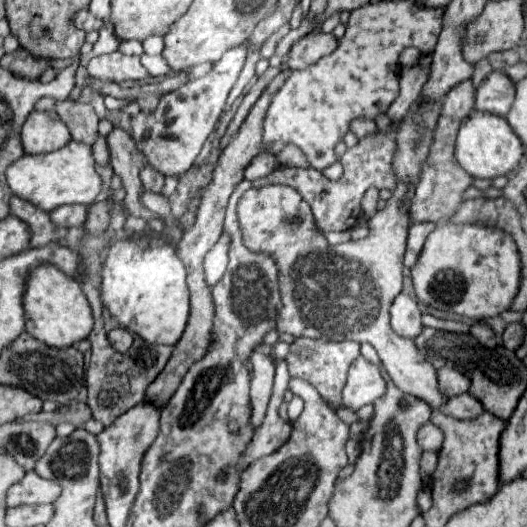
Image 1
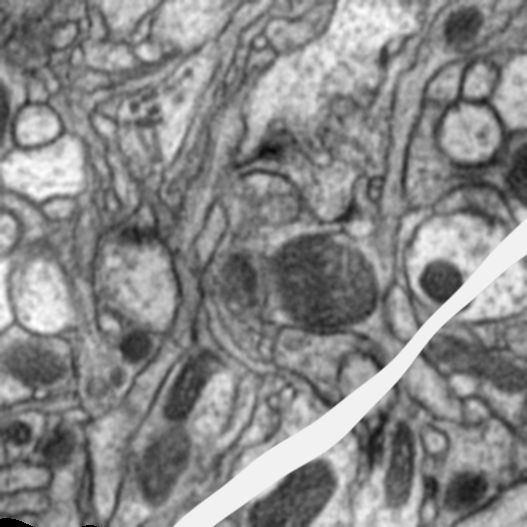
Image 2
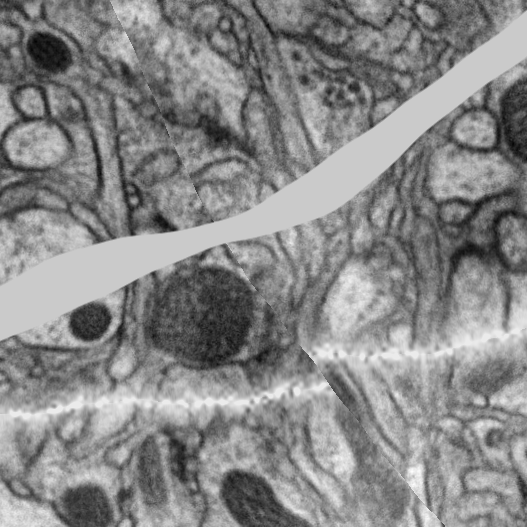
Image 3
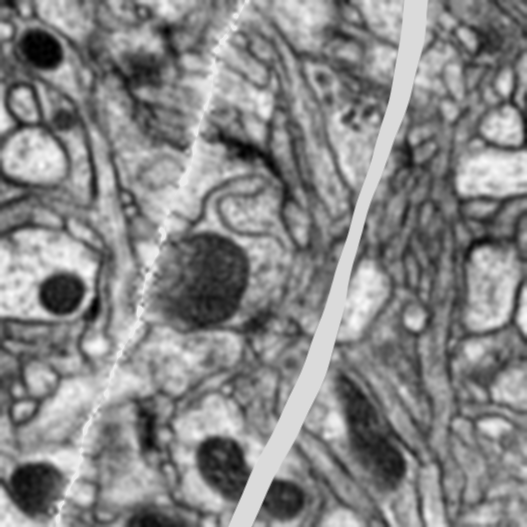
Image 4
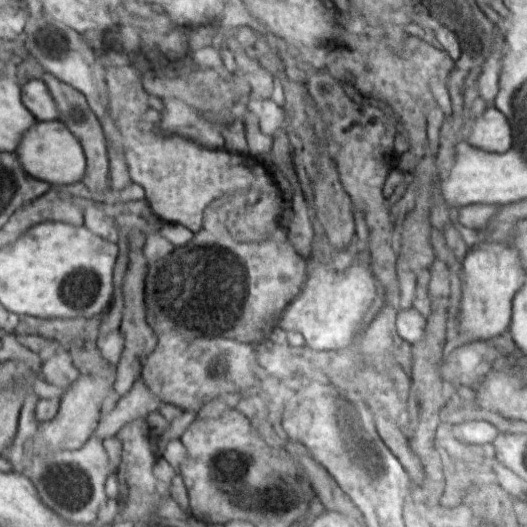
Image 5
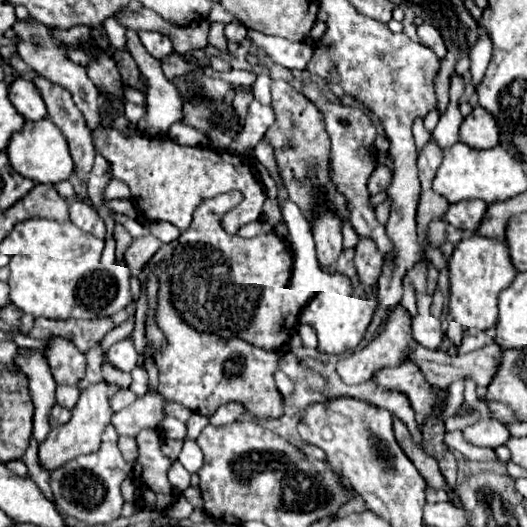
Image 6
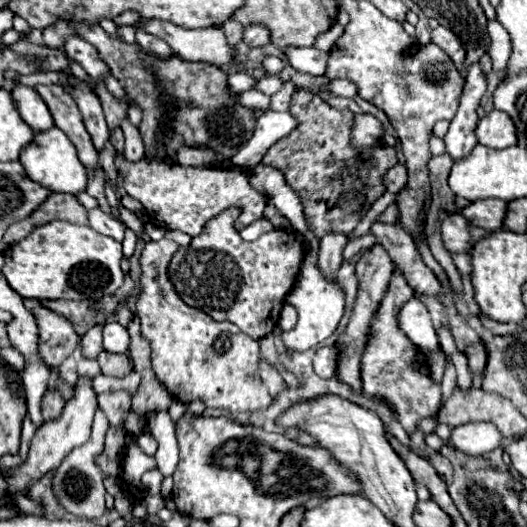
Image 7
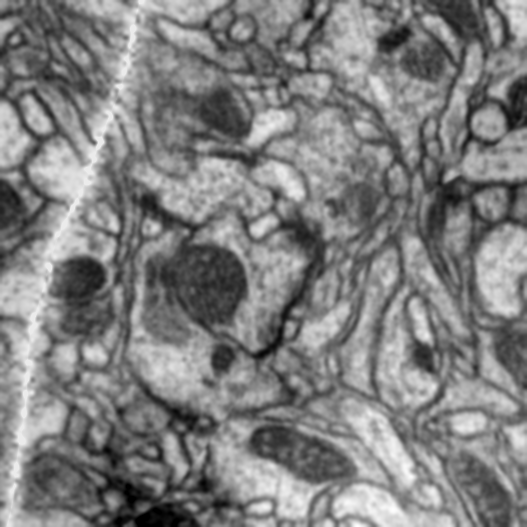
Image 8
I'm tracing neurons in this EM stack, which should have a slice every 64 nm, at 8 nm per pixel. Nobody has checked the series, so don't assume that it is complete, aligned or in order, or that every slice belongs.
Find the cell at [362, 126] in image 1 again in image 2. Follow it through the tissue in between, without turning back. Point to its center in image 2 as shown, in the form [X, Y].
[342, 107]

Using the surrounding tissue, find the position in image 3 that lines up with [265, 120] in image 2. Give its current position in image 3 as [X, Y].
[222, 106]

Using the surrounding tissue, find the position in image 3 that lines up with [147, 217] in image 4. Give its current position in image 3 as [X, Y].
[147, 209]

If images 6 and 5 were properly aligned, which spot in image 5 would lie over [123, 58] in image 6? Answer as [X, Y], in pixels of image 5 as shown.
[138, 61]

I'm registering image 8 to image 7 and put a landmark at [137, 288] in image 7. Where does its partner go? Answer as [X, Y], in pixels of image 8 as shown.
[128, 295]

